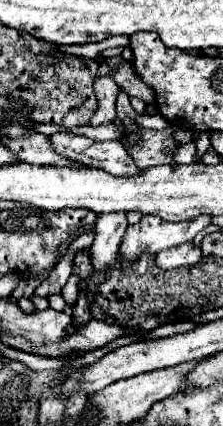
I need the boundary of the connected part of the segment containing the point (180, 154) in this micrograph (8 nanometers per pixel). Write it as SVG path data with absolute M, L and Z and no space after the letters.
M195 143L179 145L179 151L175 151L175 163L191 163L193 159L195 159Z

